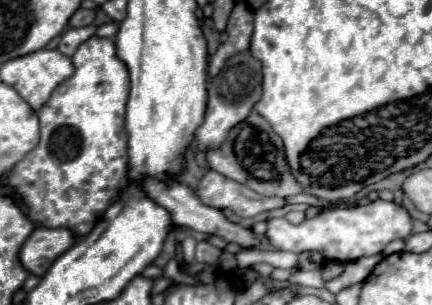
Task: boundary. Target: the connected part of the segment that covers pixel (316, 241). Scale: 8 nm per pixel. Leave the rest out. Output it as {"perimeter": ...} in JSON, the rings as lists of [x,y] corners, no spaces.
{"perimeter":[[[375,200],[365,206],[335,206],[323,208],[315,218],[307,218],[303,224],[293,226],[285,218],[273,218],[267,222],[267,238],[279,250],[289,252],[305,252],[305,250],[319,250],[325,254],[327,260],[337,262],[351,262],[361,256],[379,254],[391,240],[409,238],[413,230],[413,218],[405,206],[395,202]]]}

